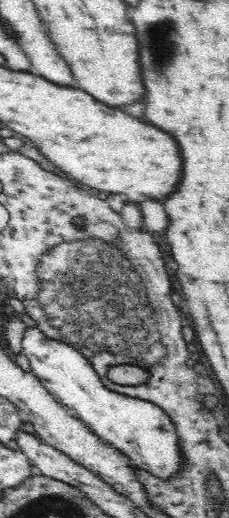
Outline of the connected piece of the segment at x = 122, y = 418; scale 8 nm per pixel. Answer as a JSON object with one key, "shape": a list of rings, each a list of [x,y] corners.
{"shape":[[[28,330],[22,334],[21,353],[30,362],[31,373],[60,401],[73,412],[92,432],[114,446],[142,469],[151,470],[157,476],[170,476],[178,472],[179,441],[172,428],[171,418],[153,402],[118,394],[106,388],[97,380],[96,371],[88,364],[87,358],[76,354],[70,346],[50,340],[40,330]]]}

